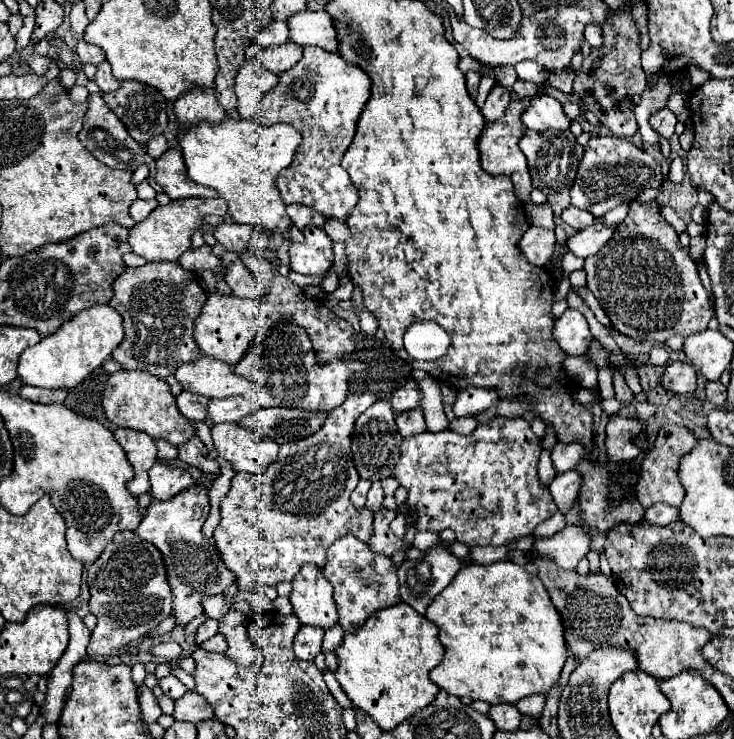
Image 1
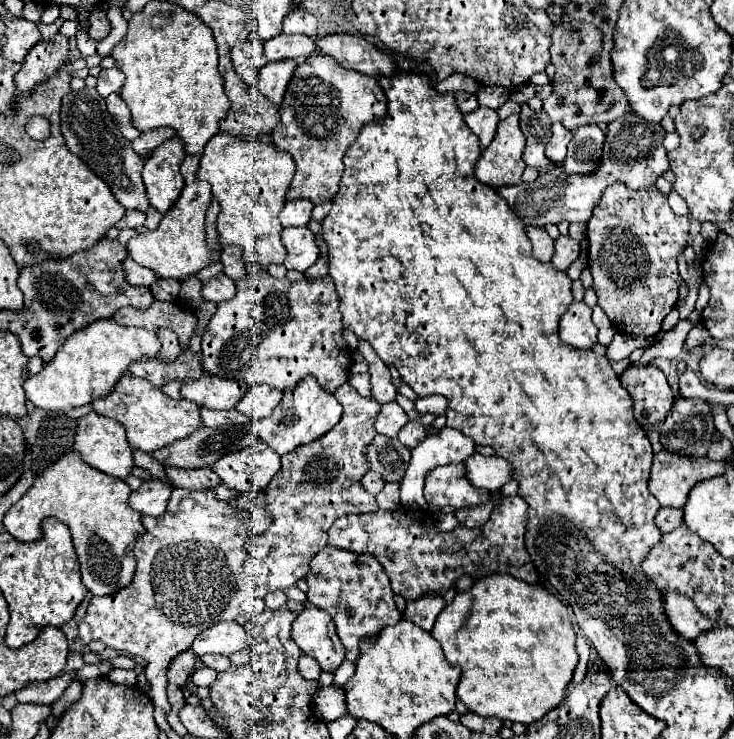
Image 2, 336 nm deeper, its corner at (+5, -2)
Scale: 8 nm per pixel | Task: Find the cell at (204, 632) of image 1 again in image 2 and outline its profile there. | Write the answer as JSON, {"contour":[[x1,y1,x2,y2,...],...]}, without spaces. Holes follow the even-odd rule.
{"contour":[[221,622,215,624,207,630,203,630,195,642,193,642,193,652,197,656,203,654,235,654,241,652,245,648,249,648,249,632,245,626,237,624,237,622]]}

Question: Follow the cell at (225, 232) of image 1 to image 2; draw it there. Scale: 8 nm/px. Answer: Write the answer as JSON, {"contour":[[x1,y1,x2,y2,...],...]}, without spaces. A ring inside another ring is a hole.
{"contour":[[225,246,223,254,221,254,221,264,223,264,223,272,231,278,231,280,239,280,245,276,245,262,243,262,243,250,237,246]]}

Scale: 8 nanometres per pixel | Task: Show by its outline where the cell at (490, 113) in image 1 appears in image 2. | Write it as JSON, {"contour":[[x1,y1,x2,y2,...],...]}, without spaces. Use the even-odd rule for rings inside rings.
{"contour":[[479,106,479,108,475,108,475,112,469,112,463,120,469,126,469,130,479,138,481,148,487,148,495,136,497,124,499,124,497,112,491,108]]}

